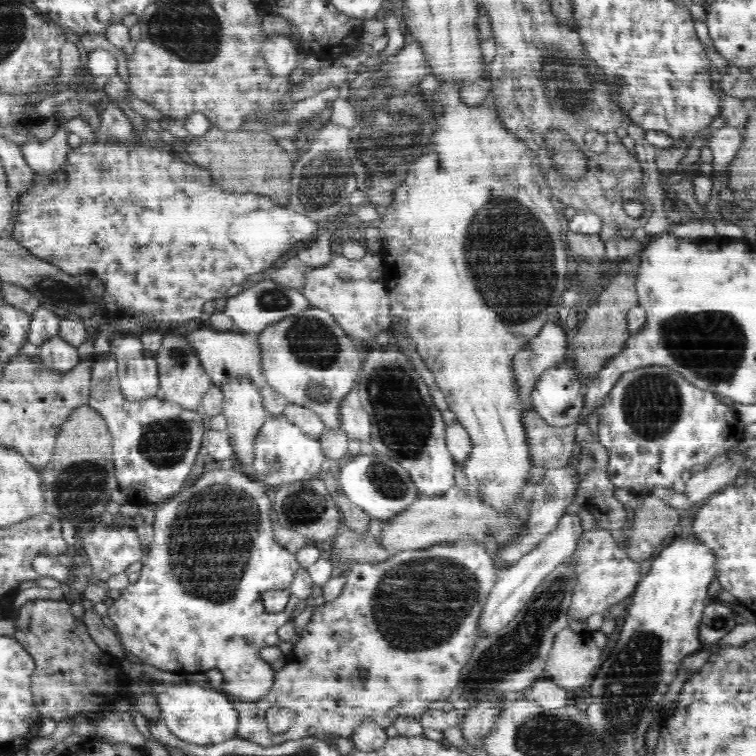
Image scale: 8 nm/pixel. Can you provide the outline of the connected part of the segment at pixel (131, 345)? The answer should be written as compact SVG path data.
M139 335L114 337L110 354L117 360L118 382L126 400L148 400L161 395L157 360L145 349Z

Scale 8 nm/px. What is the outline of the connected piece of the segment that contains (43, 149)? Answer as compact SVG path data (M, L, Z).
M58 129L56 134L44 141L34 140L20 147L28 166L38 175L54 176L70 152L69 132Z

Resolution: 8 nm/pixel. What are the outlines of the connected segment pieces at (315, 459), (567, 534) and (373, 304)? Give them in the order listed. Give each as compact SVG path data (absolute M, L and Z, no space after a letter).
M284 414L266 416L265 424L255 441L255 462L247 472L266 487L317 477L326 457L322 455L320 442L308 437L300 427L288 421Z
M571 509L562 515L557 527L545 536L545 539L538 543L536 548L527 552L518 560L517 564L510 566L506 571L498 571L497 582L494 582L493 590L490 592L486 606L482 608L481 619L478 622L478 630L481 630L481 638L492 636L498 632L508 621L511 621L525 606L532 596L535 588L542 582L550 572L553 572L558 565L564 563L568 556L574 554L580 535L584 532L580 517L576 515L576 509Z
M332 254L328 264L308 272L302 294L313 306L329 312L349 337L357 342L358 340L366 342L379 332L389 329L393 322L384 282L370 279L370 272L380 270L380 266L382 266L382 254L380 258L368 254L360 260Z

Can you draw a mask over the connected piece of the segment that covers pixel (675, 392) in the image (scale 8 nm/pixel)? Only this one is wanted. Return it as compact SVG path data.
M662 365L638 367L622 373L618 382L603 398L598 410L599 442L610 454L608 477L613 486L631 491L637 498L646 498L654 488L673 489L684 472L694 466L710 465L710 462L728 451L740 440L742 428L736 411L732 406L723 404L713 392L694 386L678 371Z

